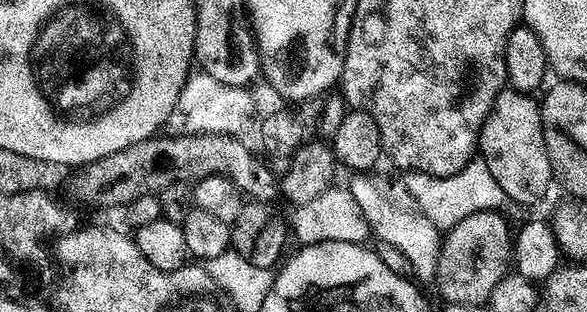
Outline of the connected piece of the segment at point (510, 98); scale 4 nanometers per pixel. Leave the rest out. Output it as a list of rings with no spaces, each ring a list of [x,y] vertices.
[[[505,87],[497,95],[490,115],[480,129],[478,153],[502,187],[505,198],[520,205],[532,205],[554,181],[548,142],[540,101],[535,96]]]

